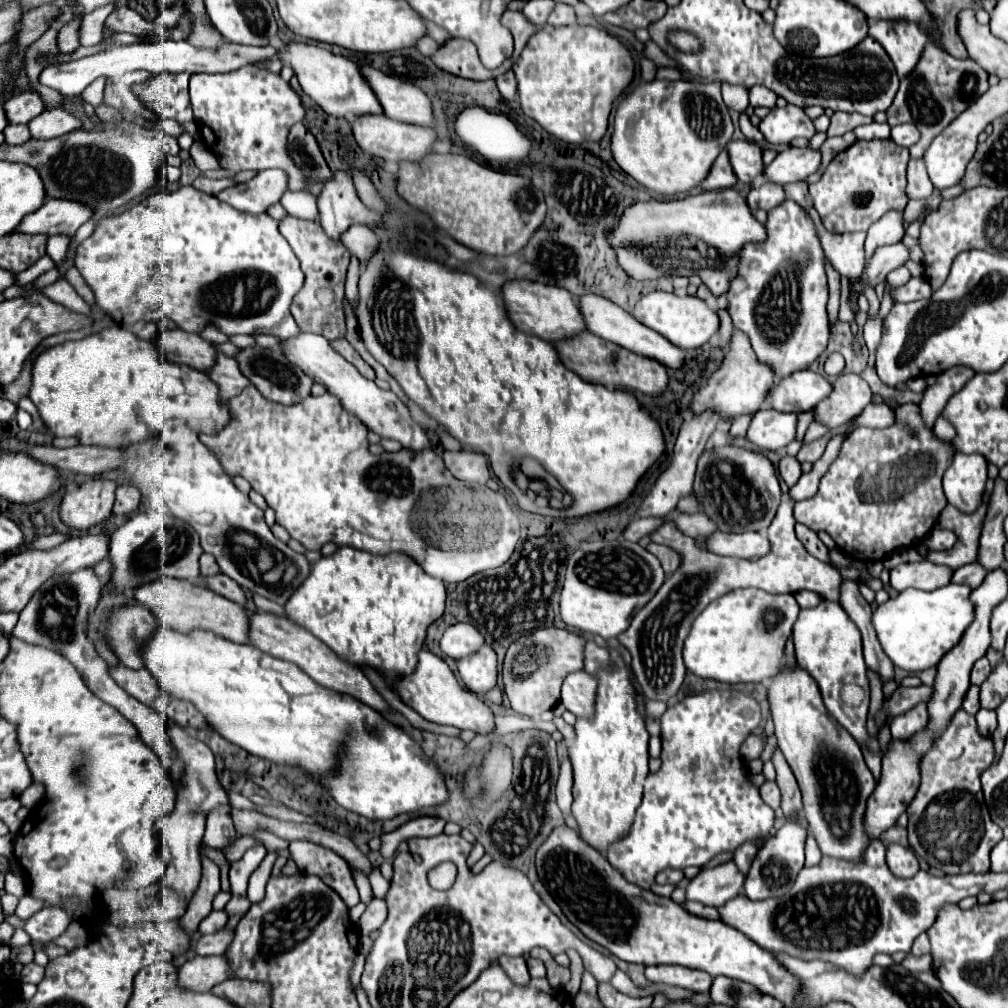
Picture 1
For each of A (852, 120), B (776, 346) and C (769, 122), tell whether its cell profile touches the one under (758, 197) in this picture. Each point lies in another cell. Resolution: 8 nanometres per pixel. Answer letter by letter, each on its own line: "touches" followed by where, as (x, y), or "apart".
A: apart
B: touches (776, 205)
C: apart

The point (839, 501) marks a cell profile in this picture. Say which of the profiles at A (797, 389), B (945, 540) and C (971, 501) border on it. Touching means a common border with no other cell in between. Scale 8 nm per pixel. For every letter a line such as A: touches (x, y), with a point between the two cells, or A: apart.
A: apart
B: touches (929, 532)
C: touches (942, 478)

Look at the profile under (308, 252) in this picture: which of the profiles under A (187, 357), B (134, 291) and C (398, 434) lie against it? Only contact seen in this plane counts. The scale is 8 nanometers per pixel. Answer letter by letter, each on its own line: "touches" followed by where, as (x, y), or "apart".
A: apart
B: touches (301, 271)
C: touches (316, 333)

